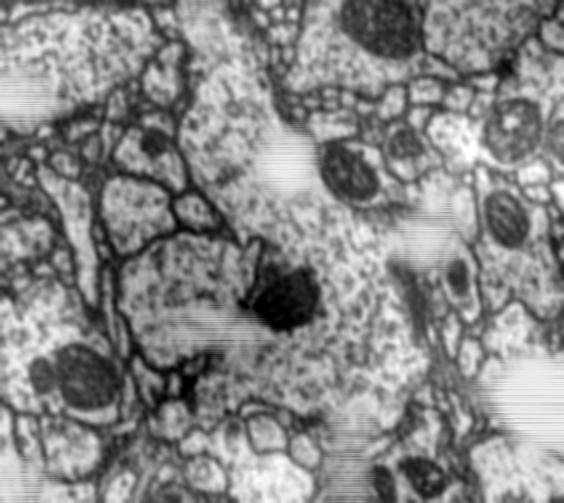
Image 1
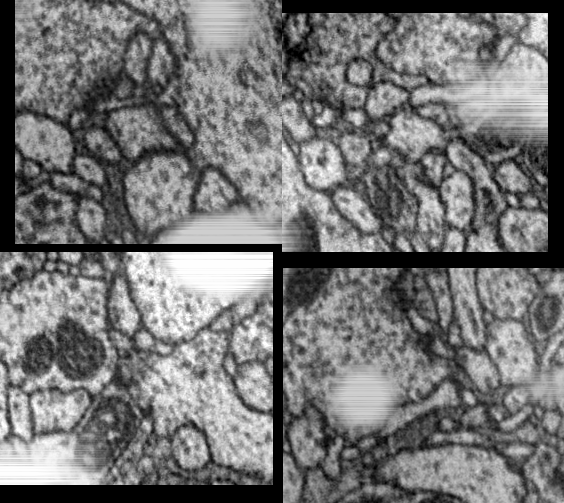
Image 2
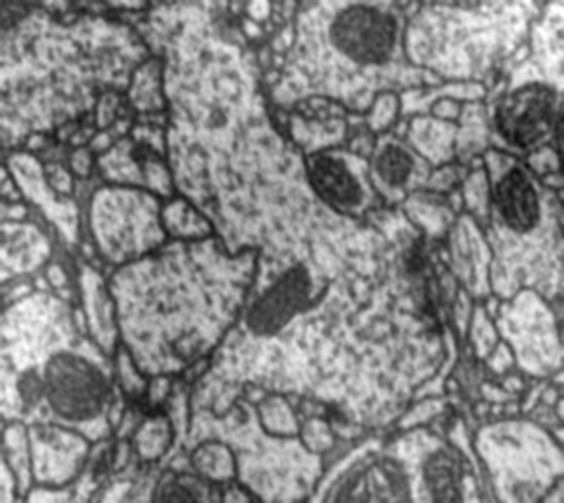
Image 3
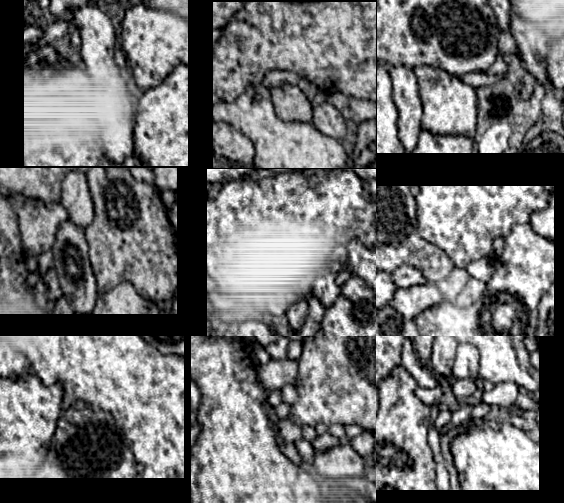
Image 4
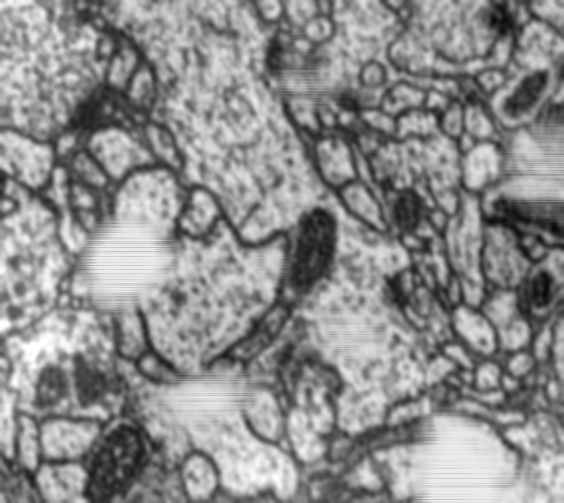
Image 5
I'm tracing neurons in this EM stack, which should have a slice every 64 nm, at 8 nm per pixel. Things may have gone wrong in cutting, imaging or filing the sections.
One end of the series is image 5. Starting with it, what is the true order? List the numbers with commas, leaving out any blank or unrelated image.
5, 2, 3, 1, 4

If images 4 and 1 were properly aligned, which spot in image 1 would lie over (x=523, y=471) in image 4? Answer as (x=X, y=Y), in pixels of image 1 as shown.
(x=549, y=484)

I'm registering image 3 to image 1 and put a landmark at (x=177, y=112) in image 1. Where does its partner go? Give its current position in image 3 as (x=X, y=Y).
(x=166, y=124)

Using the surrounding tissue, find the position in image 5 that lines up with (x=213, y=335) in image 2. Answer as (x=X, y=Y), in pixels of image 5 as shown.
(x=222, y=369)

